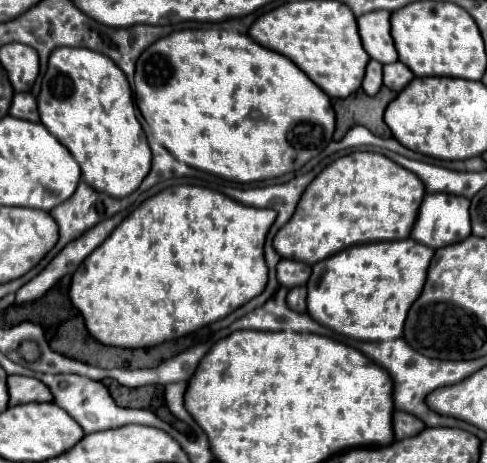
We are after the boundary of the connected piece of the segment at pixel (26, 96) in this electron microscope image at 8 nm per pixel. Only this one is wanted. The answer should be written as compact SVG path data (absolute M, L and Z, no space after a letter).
M15 93L9 115L17 117L17 119L25 119L25 121L39 121L39 113L37 113L37 101L31 93Z

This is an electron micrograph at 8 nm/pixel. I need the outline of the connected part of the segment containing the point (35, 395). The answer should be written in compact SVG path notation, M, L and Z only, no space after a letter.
M9 375L7 391L9 391L9 405L23 405L23 403L31 403L31 401L37 401L37 403L53 401L51 391L33 377Z

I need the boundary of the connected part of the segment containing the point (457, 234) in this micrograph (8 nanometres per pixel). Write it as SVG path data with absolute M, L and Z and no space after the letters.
M429 193L423 197L417 221L411 229L411 239L439 249L463 241L469 235L469 199L447 193Z

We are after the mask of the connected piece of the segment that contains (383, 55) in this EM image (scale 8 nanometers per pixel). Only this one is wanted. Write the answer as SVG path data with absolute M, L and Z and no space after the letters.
M371 11L357 19L363 49L379 63L397 61L397 51L389 33L389 11Z

